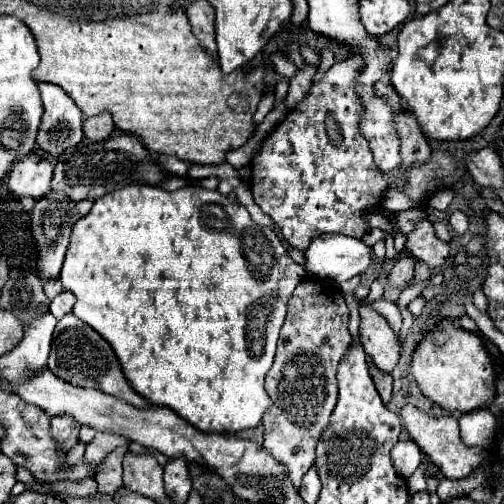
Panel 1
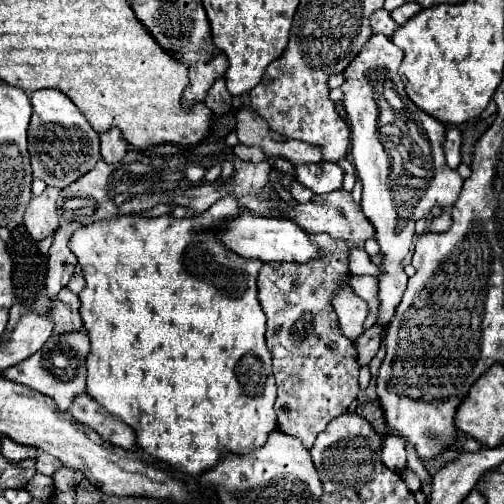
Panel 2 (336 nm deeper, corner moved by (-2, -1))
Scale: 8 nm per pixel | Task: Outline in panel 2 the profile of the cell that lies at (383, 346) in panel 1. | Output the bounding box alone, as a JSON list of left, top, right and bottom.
[333,278,367,340]

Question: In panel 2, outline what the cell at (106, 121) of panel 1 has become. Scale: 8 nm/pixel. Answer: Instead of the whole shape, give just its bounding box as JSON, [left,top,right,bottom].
[99,128,129,164]

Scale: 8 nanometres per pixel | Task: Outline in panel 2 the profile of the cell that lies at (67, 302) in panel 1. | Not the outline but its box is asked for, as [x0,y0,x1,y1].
[67,264,85,294]

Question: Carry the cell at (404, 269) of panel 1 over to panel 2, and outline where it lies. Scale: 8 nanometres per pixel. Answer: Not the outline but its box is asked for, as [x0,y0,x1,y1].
[355,324,385,364]

